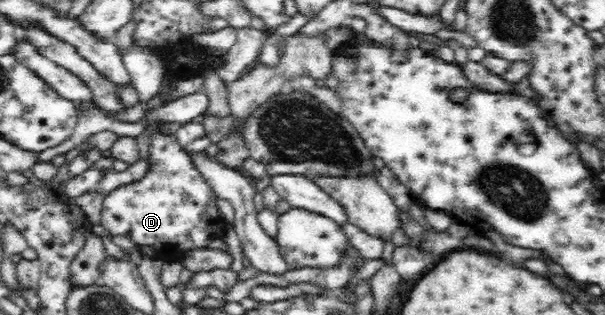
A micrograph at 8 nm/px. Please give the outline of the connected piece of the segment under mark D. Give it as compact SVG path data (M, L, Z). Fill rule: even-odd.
M156 130L152 132L149 142L149 158L147 172L131 185L123 185L103 198L102 226L112 235L124 236L136 245L151 245L154 248L174 247L188 251L208 247L208 242L222 239L229 223L223 220L218 210L216 195L204 178L197 172L182 149L177 138Z

